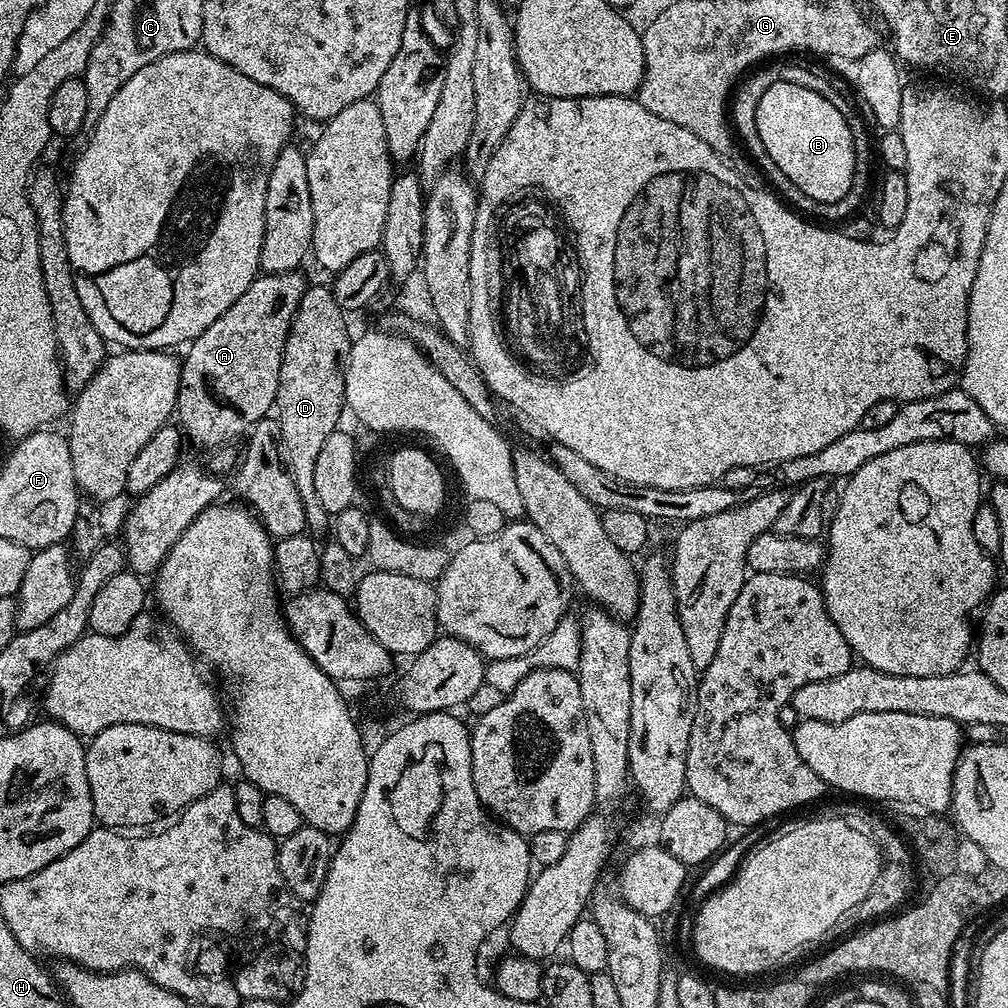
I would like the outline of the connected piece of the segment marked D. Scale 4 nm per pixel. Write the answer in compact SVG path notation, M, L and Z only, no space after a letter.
M320 284L305 287L302 302L298 302L298 310L290 322L290 330L286 338L286 346L282 354L282 366L278 378L278 394L274 405L275 415L282 430L282 450L284 461L288 463L290 474L294 478L294 486L298 486L298 494L306 510L306 529L313 537L327 537L330 532L330 514L318 502L314 494L314 462L318 462L318 454L330 438L340 427L340 415L345 415L344 403L344 366L348 363L348 350L352 347L353 337L348 336L346 313L338 306L331 287Z

